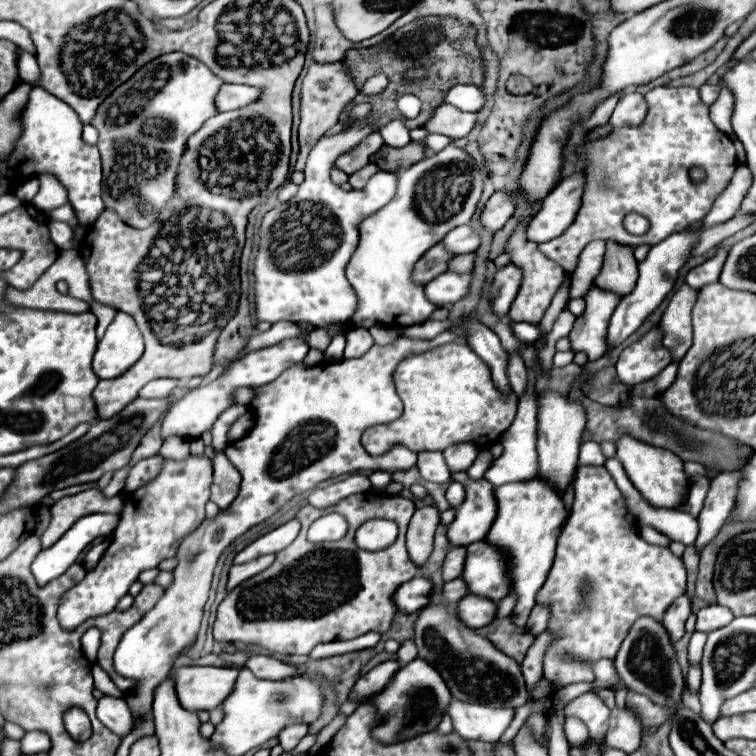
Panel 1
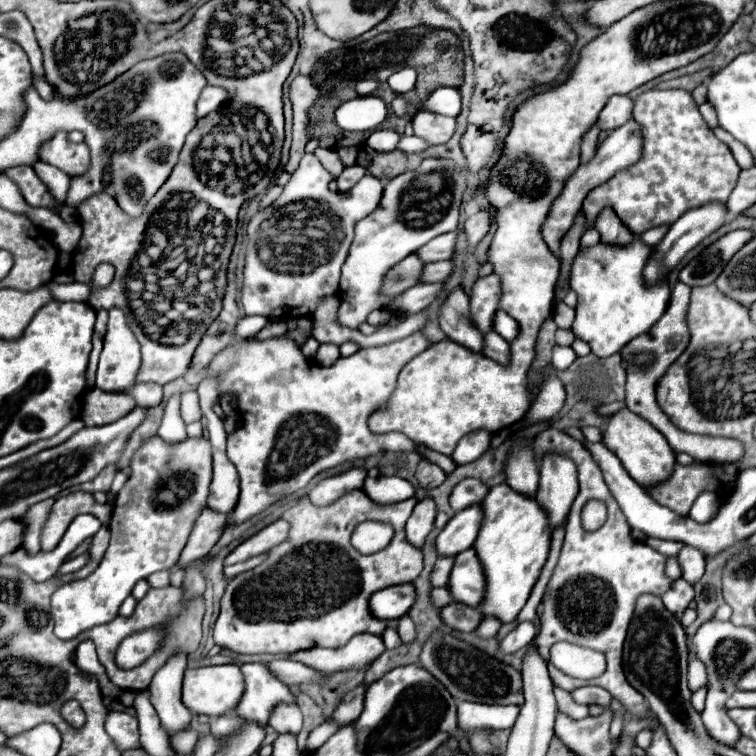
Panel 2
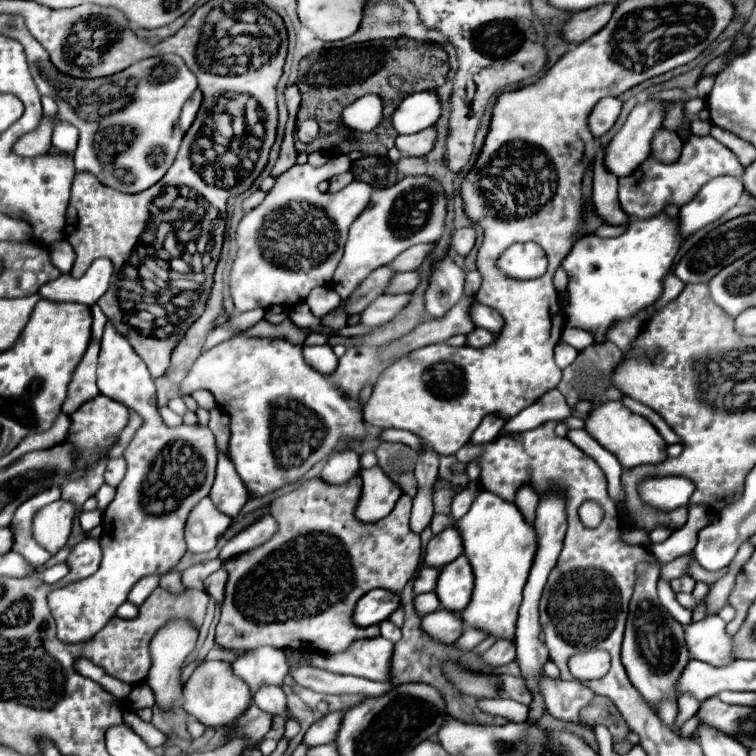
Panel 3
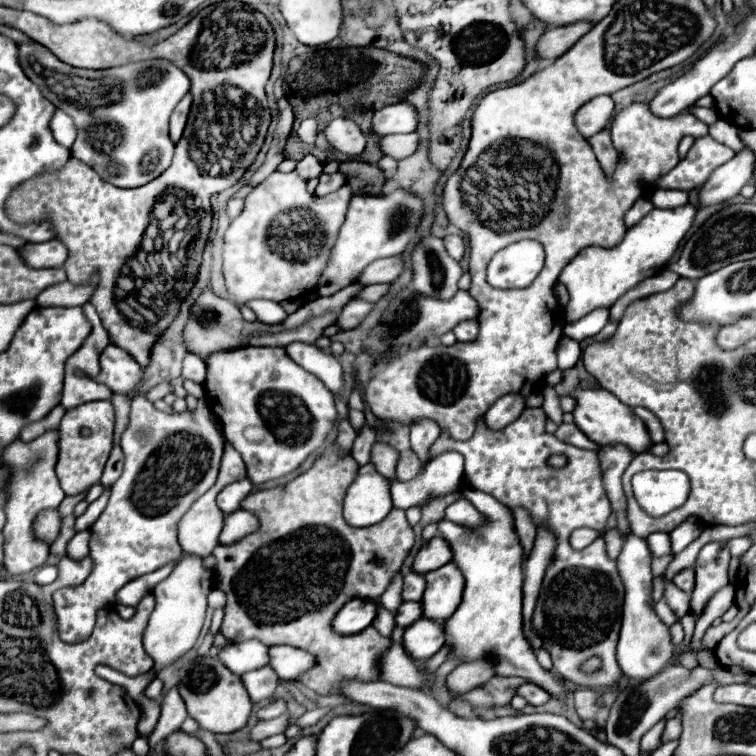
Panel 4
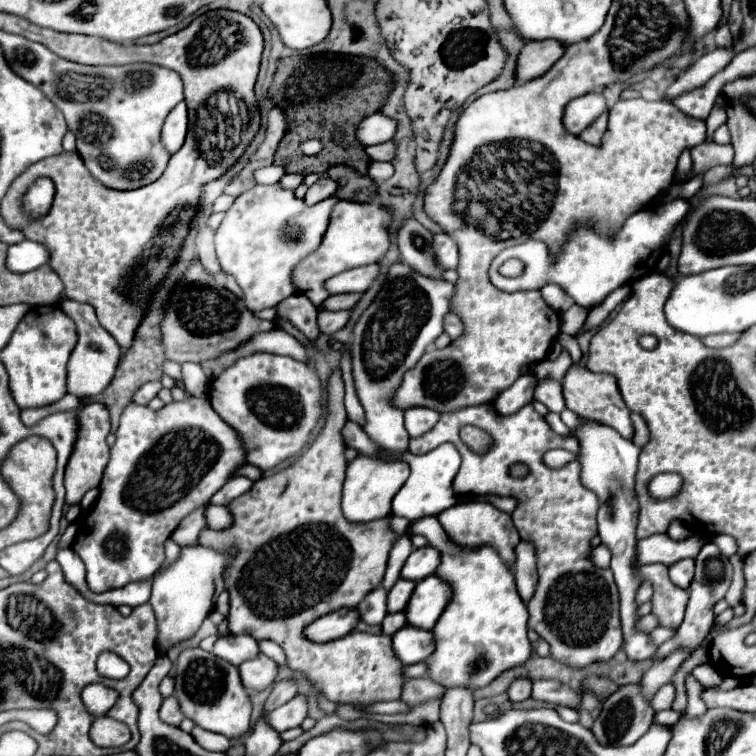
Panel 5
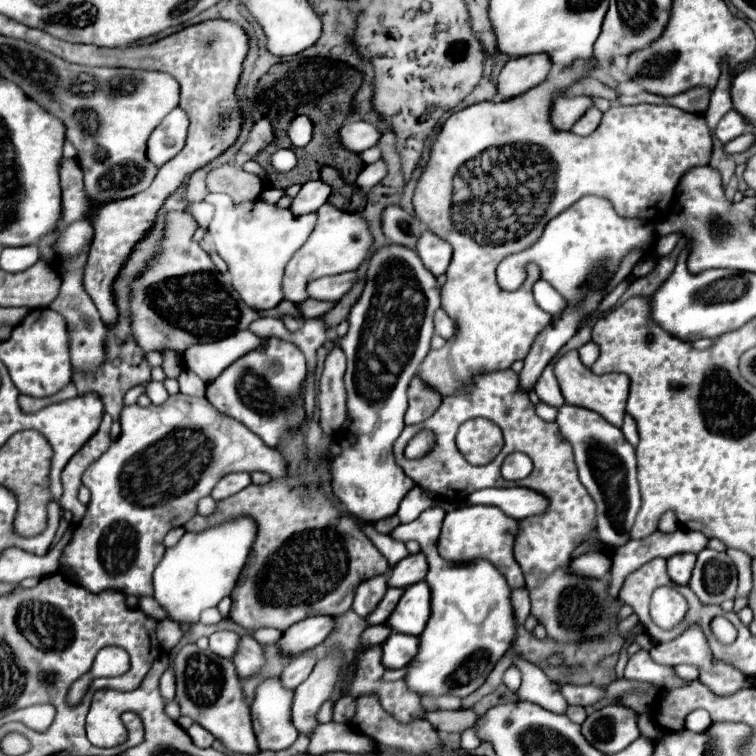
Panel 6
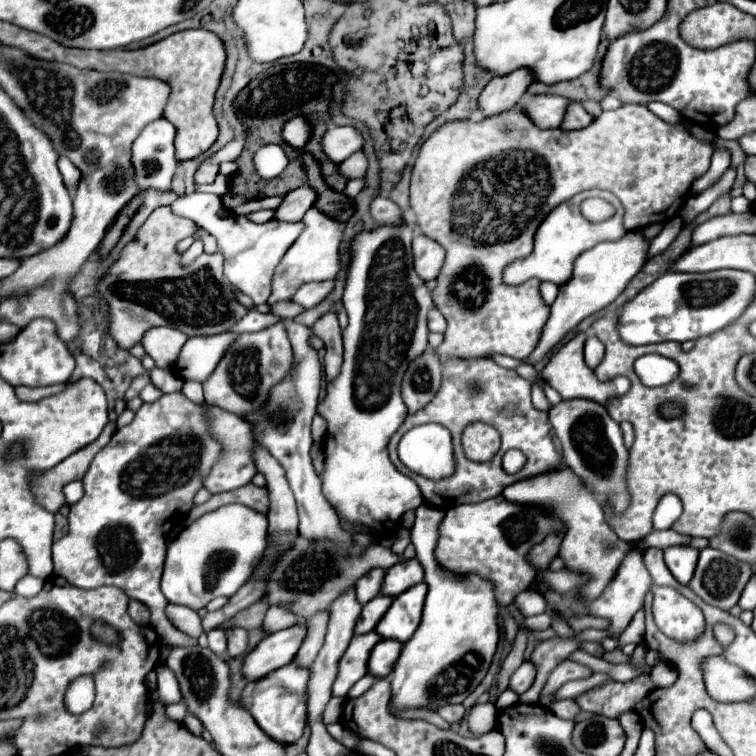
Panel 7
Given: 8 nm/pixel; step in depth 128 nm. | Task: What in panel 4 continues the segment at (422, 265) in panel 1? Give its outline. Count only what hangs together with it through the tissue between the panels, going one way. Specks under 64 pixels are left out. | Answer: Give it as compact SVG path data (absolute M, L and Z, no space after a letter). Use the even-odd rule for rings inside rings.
M356 282L356 284L350 284L348 288L336 292L334 296L310 300L310 302L302 304L302 308L298 312L290 314L284 322L274 324L274 326L266 326L260 320L246 322L240 314L240 308L232 300L222 300L212 290L204 290L194 306L194 318L188 322L188 326L184 330L184 342L190 352L194 352L202 358L206 358L218 350L242 348L242 346L288 346L292 342L314 344L322 336L324 328L336 324L344 304L348 304L352 298L356 298L362 292L362 288L364 286L360 282Z

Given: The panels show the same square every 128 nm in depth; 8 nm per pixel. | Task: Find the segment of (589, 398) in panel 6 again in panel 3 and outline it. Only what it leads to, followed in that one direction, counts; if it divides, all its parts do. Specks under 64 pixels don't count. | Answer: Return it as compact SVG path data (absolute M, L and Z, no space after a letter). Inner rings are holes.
M604 402L604 404L596 406L590 412L590 416L586 418L586 430L606 450L610 450L626 470L642 466L642 464L660 464L668 458L668 454L666 454L668 444L656 432L656 428L646 418L630 412L622 402Z

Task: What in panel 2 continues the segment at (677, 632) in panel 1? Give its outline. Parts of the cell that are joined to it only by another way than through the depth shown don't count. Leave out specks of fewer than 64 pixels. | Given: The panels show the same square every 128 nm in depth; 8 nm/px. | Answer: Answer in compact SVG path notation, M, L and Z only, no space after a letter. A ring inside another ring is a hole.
M678 578L672 588L662 596L662 602L666 606L668 612L672 612L678 620L682 618L684 610L688 608L688 604L694 600L694 588L684 580L684 578Z

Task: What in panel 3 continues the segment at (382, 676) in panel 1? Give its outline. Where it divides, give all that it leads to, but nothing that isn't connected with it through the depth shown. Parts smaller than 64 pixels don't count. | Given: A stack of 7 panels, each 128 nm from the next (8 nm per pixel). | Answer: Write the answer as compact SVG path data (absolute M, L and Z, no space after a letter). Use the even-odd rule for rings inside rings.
M330 712L326 716L322 716L318 722L314 722L310 726L310 730L304 736L304 742L308 746L318 746L318 744L328 744L334 742L336 732L340 730L340 716L344 712Z

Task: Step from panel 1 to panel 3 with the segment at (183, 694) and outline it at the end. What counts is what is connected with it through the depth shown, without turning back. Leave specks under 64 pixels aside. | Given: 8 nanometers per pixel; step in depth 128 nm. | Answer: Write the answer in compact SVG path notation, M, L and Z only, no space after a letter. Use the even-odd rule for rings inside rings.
M200 662L194 674L184 684L184 710L212 728L230 726L232 720L236 720L244 712L244 708L248 708L248 704L250 688L244 680L234 676L232 666L228 662Z

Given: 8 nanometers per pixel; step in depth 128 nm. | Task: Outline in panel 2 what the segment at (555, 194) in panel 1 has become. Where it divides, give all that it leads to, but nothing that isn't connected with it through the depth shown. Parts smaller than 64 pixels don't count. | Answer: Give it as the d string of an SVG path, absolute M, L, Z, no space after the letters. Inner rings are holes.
M634 120L626 122L624 126L612 130L610 136L598 146L596 156L594 156L590 162L580 164L578 170L566 180L562 192L560 192L560 194L556 196L556 200L552 202L552 206L550 206L550 210L548 210L548 216L546 216L546 220L542 222L542 226L540 226L540 232L542 232L544 242L554 250L554 254L556 254L559 260L560 252L558 252L558 246L560 246L560 240L562 240L562 236L572 228L572 224L574 224L574 220L576 220L576 216L578 216L578 212L580 212L580 208L582 208L582 202L584 202L586 194L588 194L592 188L596 188L596 184L604 184L608 178L612 178L618 170L628 168L630 164L634 164L636 160L640 160L640 152L642 152L640 142L642 142L642 140L640 140L640 126L638 126Z

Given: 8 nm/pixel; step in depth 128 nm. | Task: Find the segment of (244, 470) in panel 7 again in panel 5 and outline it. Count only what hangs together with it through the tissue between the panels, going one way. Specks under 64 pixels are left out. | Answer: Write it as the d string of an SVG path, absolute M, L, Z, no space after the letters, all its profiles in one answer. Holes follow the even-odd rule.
M236 476L230 478L214 496L212 496L212 504L220 504L220 506L228 506L236 496L242 496L244 492L248 492L248 488L252 488L252 480L244 478L244 476Z

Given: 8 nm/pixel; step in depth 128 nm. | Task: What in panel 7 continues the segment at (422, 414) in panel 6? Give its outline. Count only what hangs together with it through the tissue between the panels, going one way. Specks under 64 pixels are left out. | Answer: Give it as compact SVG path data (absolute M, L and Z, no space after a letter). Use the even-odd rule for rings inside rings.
M424 352L420 358L410 362L408 372L402 380L402 398L408 412L414 414L424 408L440 390L442 384L442 364L432 352Z

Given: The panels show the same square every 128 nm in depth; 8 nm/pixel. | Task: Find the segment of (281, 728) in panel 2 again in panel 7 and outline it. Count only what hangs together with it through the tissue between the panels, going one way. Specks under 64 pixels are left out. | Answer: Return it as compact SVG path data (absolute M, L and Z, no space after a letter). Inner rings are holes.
M232 628L226 632L228 636L228 656L238 658L248 652L248 632L244 628Z

